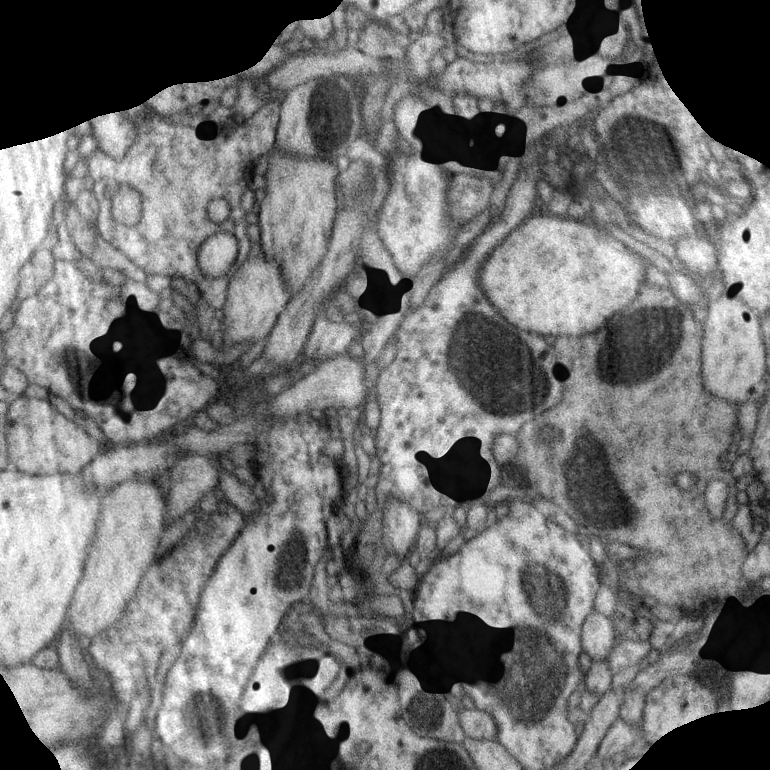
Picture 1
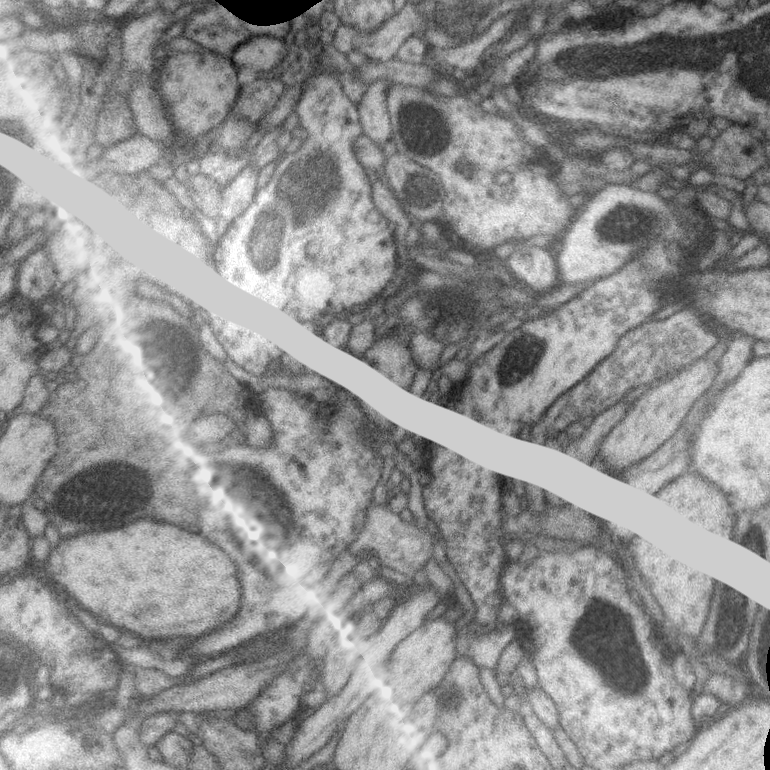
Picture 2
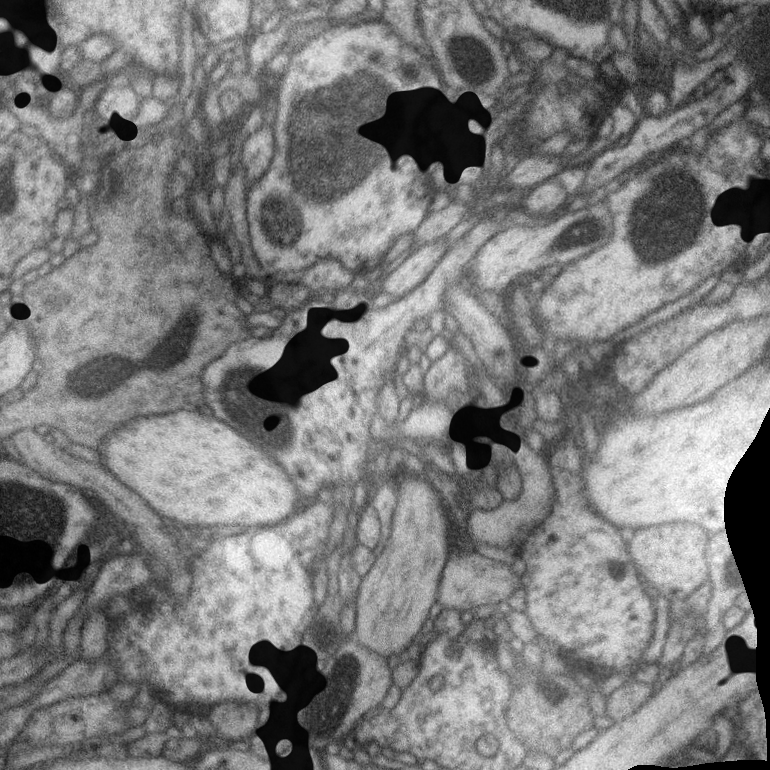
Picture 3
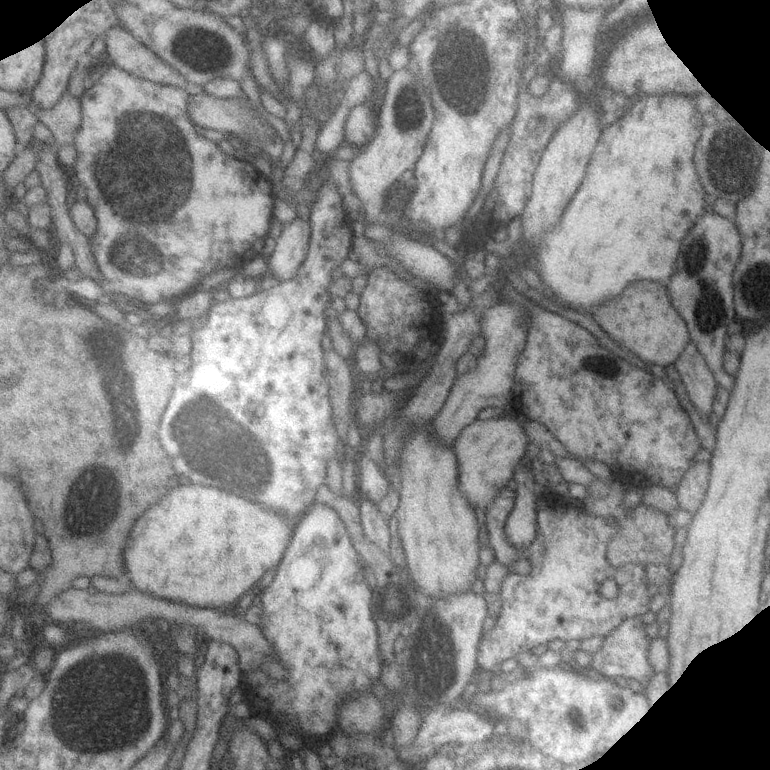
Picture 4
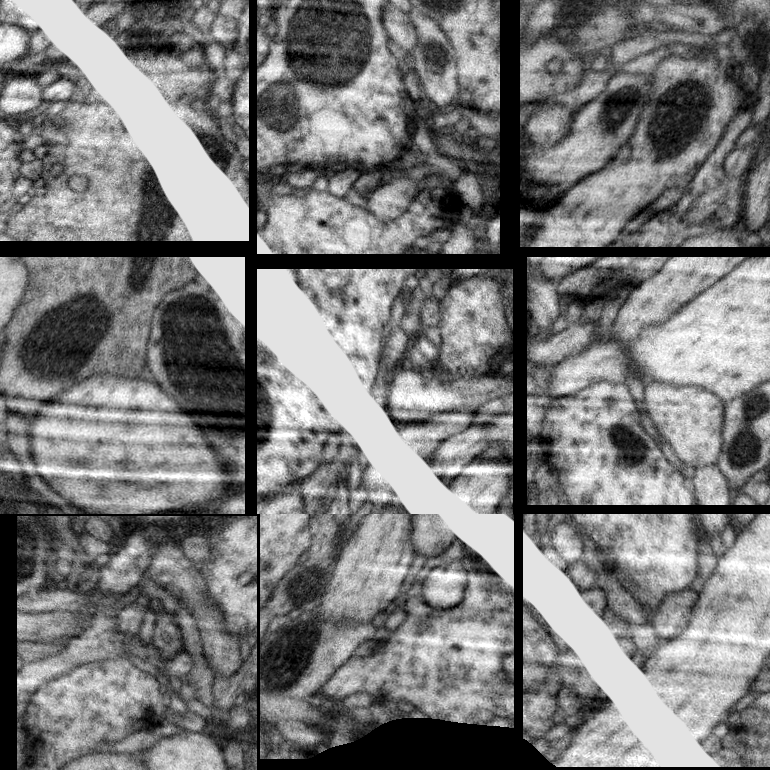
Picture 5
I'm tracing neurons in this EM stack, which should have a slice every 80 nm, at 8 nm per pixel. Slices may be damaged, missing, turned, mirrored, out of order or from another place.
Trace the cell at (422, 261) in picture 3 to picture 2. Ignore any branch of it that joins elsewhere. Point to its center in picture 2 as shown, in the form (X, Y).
(392, 365)

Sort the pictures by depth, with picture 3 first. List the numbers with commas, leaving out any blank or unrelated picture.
3, 4, 5, 1, 2

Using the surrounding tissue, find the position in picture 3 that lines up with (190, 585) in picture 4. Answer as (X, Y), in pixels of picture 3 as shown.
(151, 486)

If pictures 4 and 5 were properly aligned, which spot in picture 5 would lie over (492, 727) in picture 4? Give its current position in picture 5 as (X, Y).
(302, 743)

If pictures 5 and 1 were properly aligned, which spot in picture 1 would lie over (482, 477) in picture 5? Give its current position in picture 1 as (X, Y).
(241, 341)

